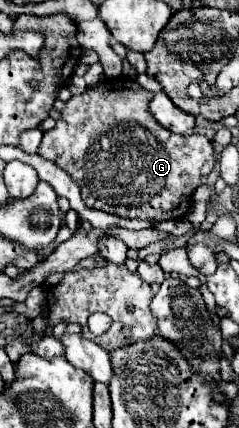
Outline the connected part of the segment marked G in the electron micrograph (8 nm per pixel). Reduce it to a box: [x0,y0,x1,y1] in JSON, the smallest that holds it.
[38,76,216,222]

